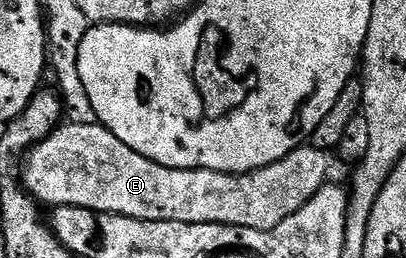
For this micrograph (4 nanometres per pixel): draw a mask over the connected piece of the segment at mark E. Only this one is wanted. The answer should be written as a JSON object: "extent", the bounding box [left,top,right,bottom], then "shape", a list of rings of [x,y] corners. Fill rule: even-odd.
{"extent":[22,122,330,230],"shape":[[[68,122],[57,126],[56,131],[49,138],[42,140],[37,146],[33,146],[28,151],[26,155],[28,163],[25,166],[23,163],[22,166],[22,185],[37,203],[43,204],[45,202],[48,208],[77,206],[78,208],[90,208],[98,212],[110,212],[118,216],[130,216],[134,220],[158,220],[159,222],[177,222],[178,224],[230,224],[231,226],[241,226],[251,230],[273,230],[278,228],[278,224],[282,224],[282,220],[294,216],[294,212],[301,210],[329,181],[328,158],[330,158],[329,151],[320,150],[311,144],[305,144],[298,147],[294,152],[282,156],[282,160],[278,160],[266,168],[251,170],[248,174],[223,174],[217,170],[179,170],[178,168],[166,168],[162,164],[154,164],[154,160],[146,160],[146,156],[134,152],[134,148],[126,148],[126,144],[122,144],[122,140],[118,140],[118,136],[114,136],[114,132],[110,132],[104,126]]]}

